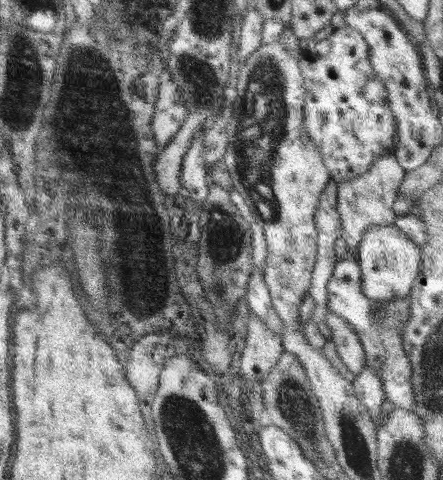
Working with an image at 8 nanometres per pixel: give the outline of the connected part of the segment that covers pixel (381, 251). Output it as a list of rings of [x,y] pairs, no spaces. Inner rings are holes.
[[[393,224],[372,225],[361,237],[355,256],[362,273],[362,294],[377,300],[408,297],[413,282],[421,271],[420,246]]]

